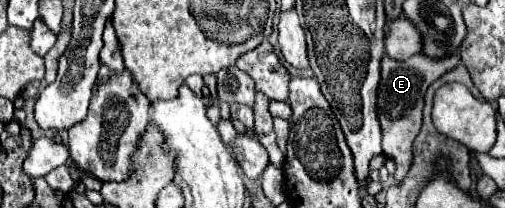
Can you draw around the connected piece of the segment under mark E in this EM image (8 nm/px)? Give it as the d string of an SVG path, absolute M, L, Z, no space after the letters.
M423 53L413 55L409 61L395 61L389 55L383 57L381 63L381 83L377 97L377 113L383 129L383 153L397 163L395 179L403 181L413 161L413 141L421 129L421 113L423 113L423 95L427 87L439 79L443 73L451 71L459 63L459 53L453 53L443 59L431 59Z

